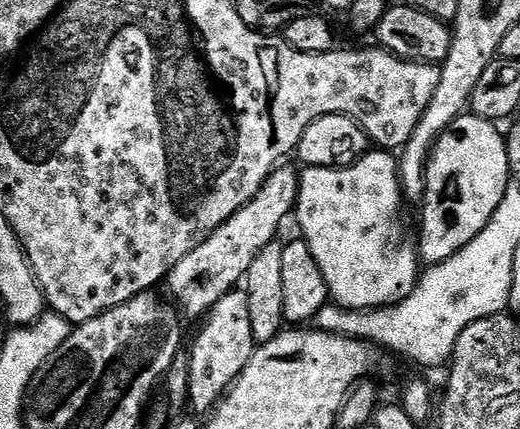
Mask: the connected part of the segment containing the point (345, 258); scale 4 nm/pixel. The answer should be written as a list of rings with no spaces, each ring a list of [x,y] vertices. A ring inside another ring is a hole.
[[[370,150],[357,164],[348,168],[304,168],[300,172],[300,193],[296,199],[294,220],[300,223],[299,235],[310,246],[310,254],[314,254],[314,262],[318,262],[318,270],[322,270],[322,278],[326,278],[326,286],[331,303],[340,308],[349,308],[355,312],[367,312],[370,308],[390,308],[393,304],[402,302],[414,290],[420,280],[422,261],[418,255],[415,243],[404,240],[404,228],[400,225],[400,204],[402,193],[400,191],[400,169],[398,160],[391,151]]]

